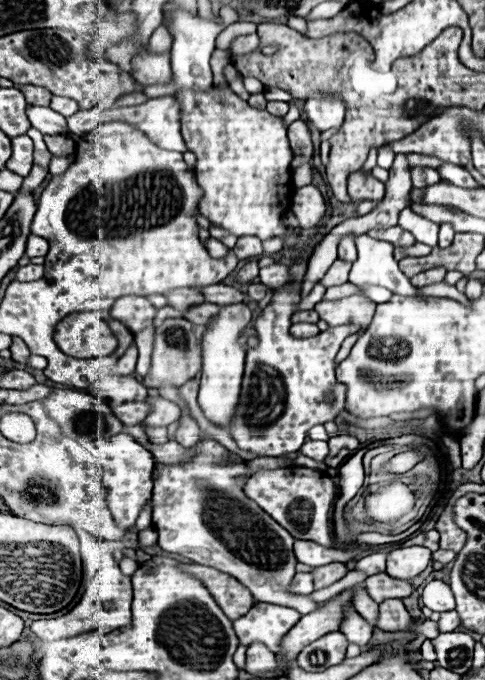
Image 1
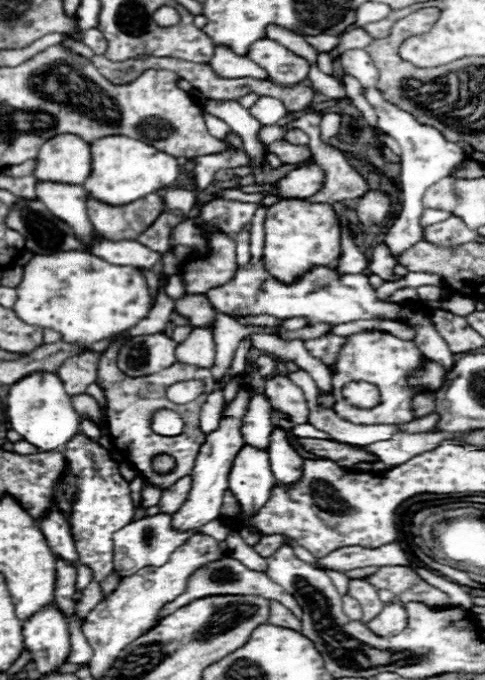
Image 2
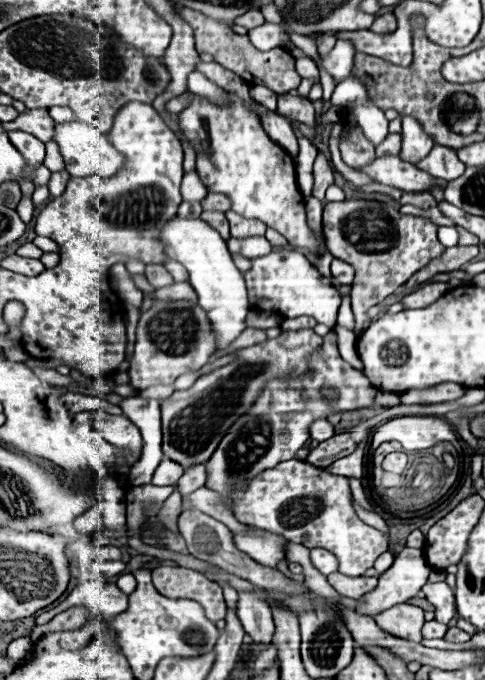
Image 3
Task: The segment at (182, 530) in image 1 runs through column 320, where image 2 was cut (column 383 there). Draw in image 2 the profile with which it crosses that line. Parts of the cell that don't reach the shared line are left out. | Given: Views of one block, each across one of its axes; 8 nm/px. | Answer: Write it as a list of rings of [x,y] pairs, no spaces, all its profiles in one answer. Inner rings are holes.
[[[350,580],[348,594],[360,602],[364,624],[370,622],[372,618],[376,618],[380,614],[380,610],[384,608],[384,602],[380,602],[376,588],[372,588],[370,584],[364,584],[362,580]]]

